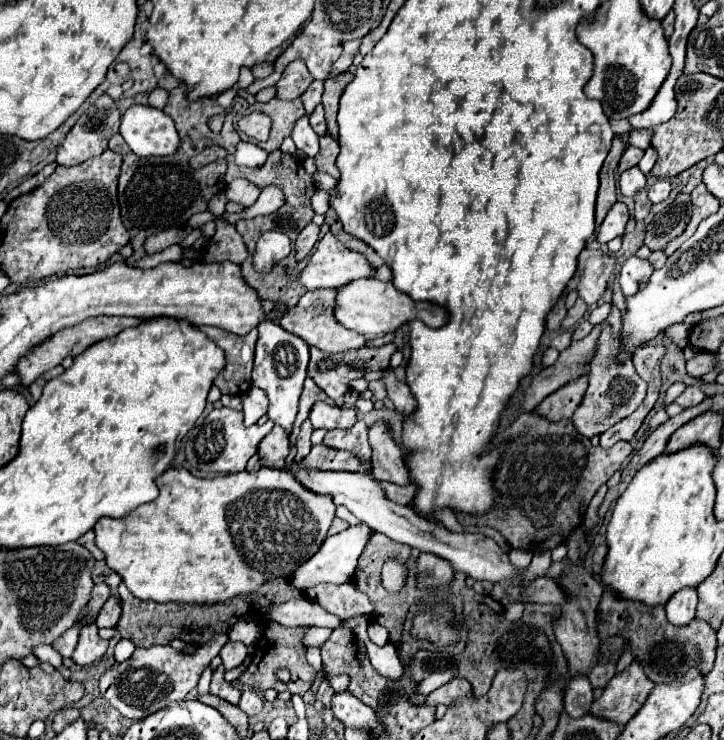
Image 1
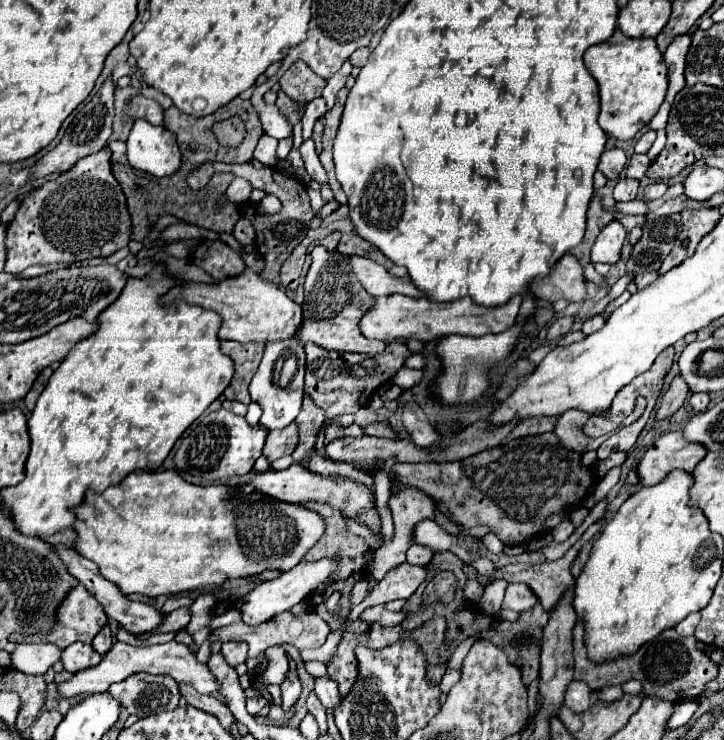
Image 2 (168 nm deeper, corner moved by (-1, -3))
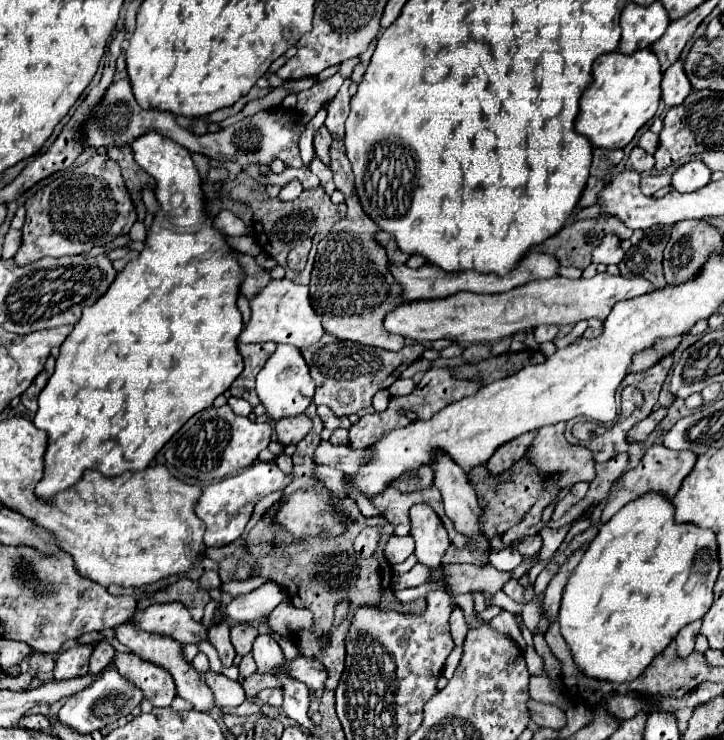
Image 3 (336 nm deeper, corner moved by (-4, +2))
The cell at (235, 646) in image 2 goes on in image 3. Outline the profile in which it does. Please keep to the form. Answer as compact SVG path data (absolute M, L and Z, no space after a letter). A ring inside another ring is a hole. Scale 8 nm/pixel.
M236 624L232 626L232 644L238 656L246 656L252 650L252 644L258 636L258 628L252 624Z

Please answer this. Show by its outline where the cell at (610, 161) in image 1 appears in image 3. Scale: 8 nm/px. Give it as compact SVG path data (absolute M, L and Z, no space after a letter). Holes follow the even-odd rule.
M618 218L580 220L572 222L556 236L544 240L540 246L534 246L534 250L554 254L560 266L576 266L584 270L592 262L592 250L606 234L616 234L620 240L628 240L632 230L628 230Z

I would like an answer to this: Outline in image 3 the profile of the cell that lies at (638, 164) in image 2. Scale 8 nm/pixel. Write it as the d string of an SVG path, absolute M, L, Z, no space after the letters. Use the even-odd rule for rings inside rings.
M634 148L626 160L626 168L628 170L636 170L636 172L648 172L654 168L654 156L646 154L642 148Z

